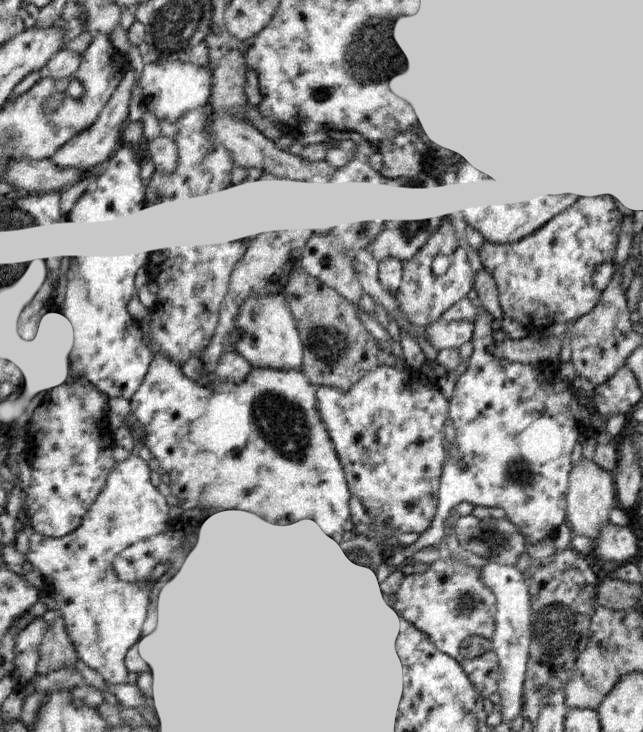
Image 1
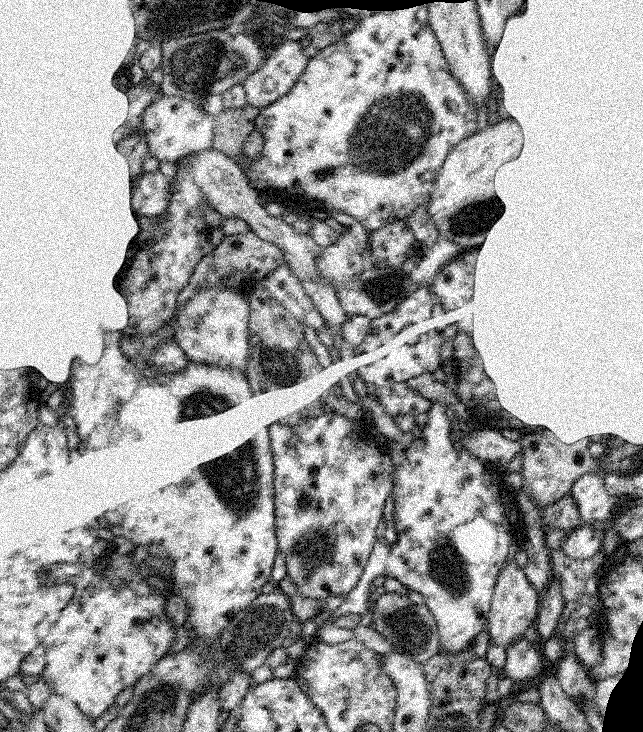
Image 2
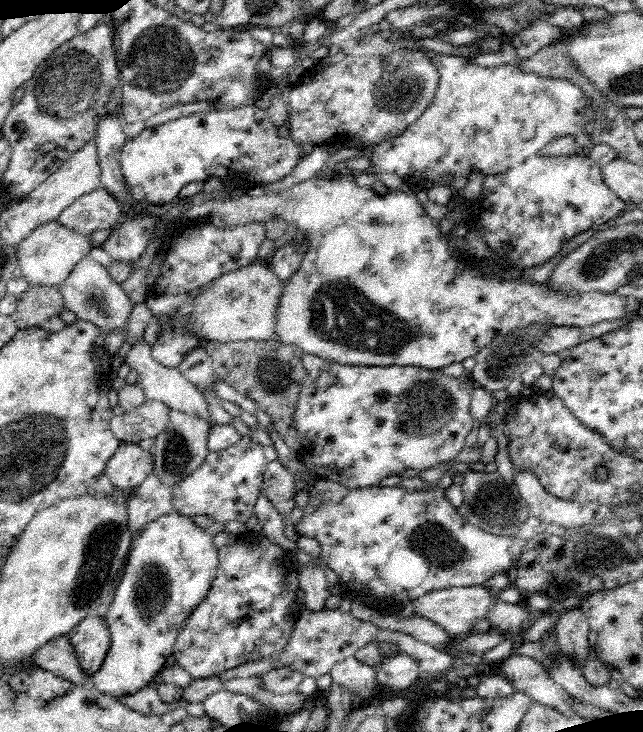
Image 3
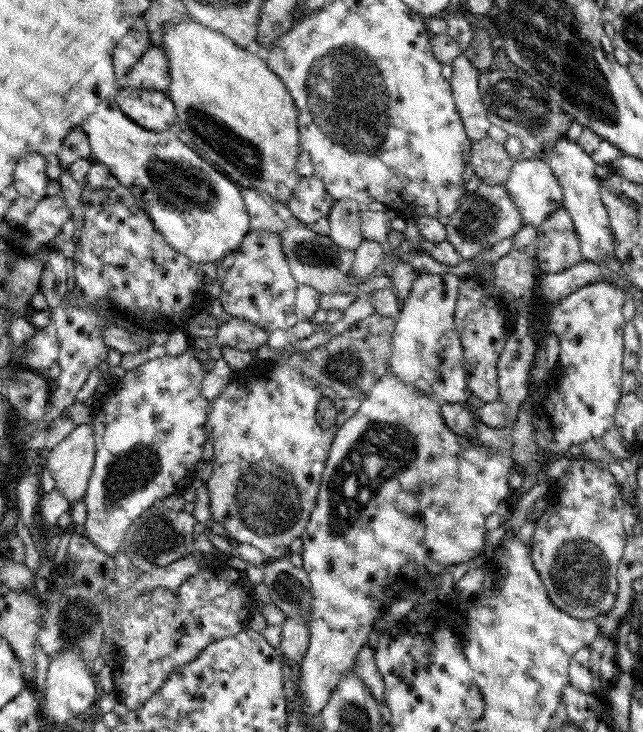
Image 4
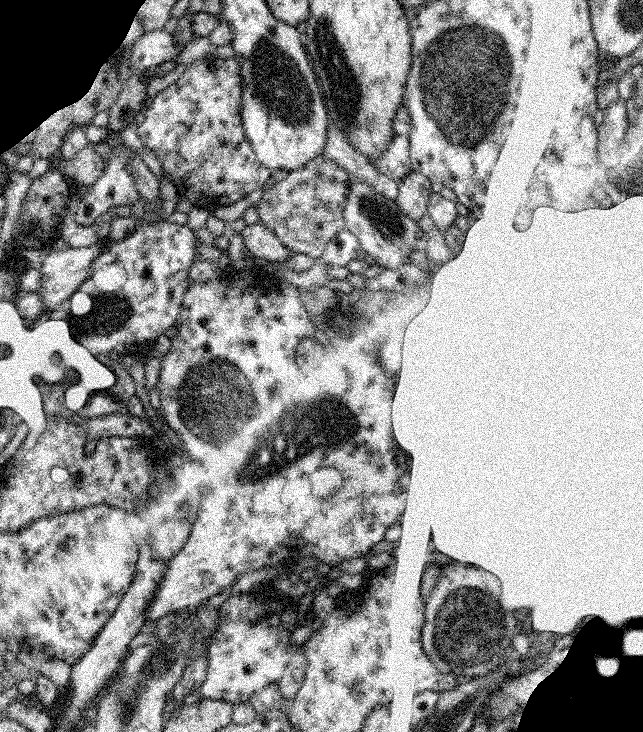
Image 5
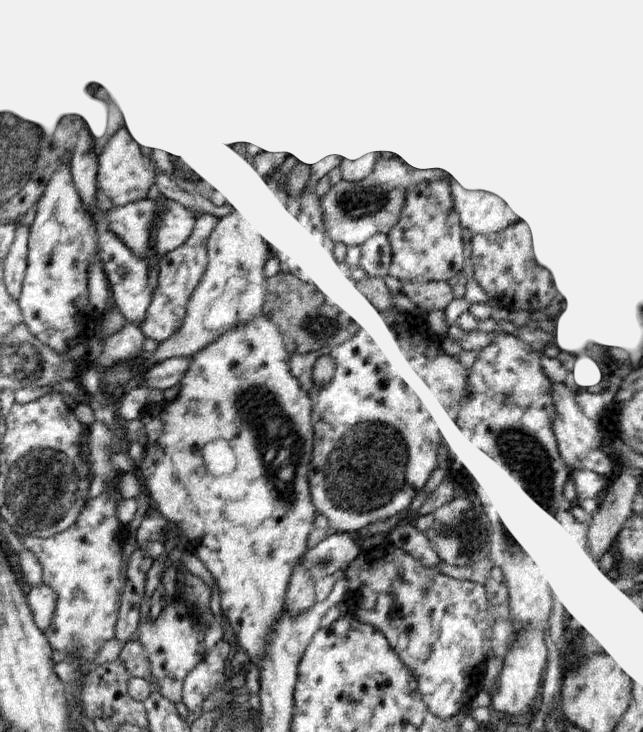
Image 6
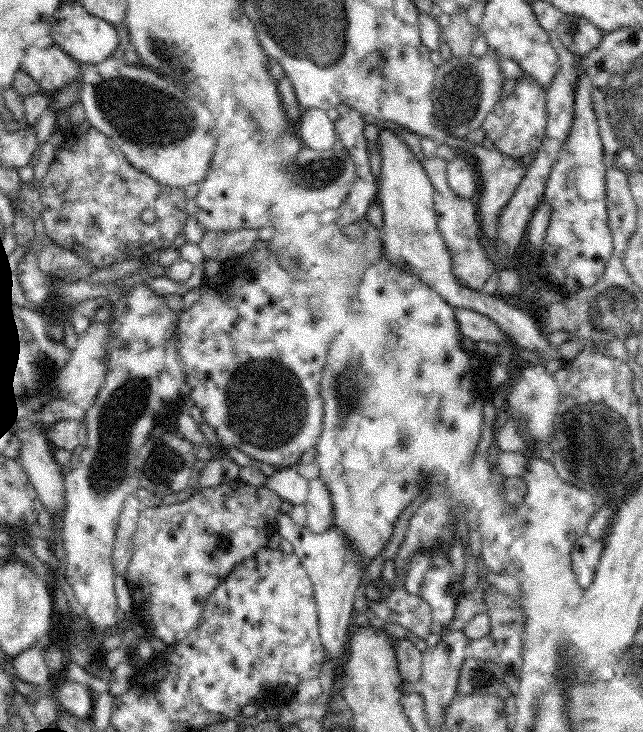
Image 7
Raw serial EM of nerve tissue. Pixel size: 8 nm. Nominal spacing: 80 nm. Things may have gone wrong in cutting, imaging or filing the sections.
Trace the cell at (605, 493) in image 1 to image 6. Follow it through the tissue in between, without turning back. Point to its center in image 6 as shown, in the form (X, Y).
(577, 435)

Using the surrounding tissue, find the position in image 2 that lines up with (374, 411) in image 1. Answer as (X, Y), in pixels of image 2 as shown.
(321, 458)

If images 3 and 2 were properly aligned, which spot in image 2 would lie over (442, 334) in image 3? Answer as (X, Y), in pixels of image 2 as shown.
(238, 560)

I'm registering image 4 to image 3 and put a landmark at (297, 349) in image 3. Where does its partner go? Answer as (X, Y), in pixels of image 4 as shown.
(363, 397)

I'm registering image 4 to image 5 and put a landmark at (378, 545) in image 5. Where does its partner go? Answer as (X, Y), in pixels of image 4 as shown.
(487, 535)

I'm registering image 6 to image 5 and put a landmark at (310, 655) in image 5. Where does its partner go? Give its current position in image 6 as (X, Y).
(127, 601)

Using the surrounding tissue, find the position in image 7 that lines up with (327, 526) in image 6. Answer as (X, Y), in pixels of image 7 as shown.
(296, 459)

